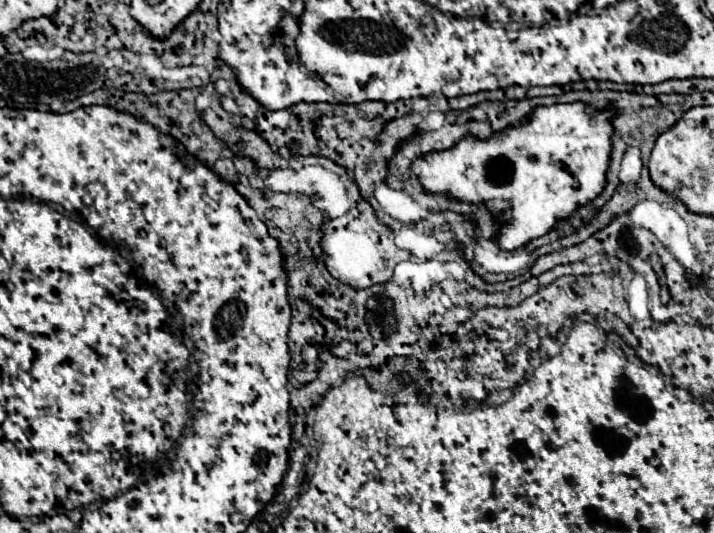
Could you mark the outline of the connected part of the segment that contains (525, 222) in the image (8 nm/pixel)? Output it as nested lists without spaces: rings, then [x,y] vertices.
[[[554,104],[538,106],[534,118],[516,128],[498,132],[488,142],[462,140],[456,148],[440,154],[430,154],[412,164],[414,174],[428,192],[446,192],[466,202],[484,202],[496,216],[502,214],[508,222],[502,226],[498,236],[498,246],[502,250],[516,250],[534,238],[544,236],[560,218],[568,218],[580,204],[596,198],[606,186],[606,168],[610,162],[610,136],[612,110],[596,110],[594,116],[588,114],[586,104]]]

